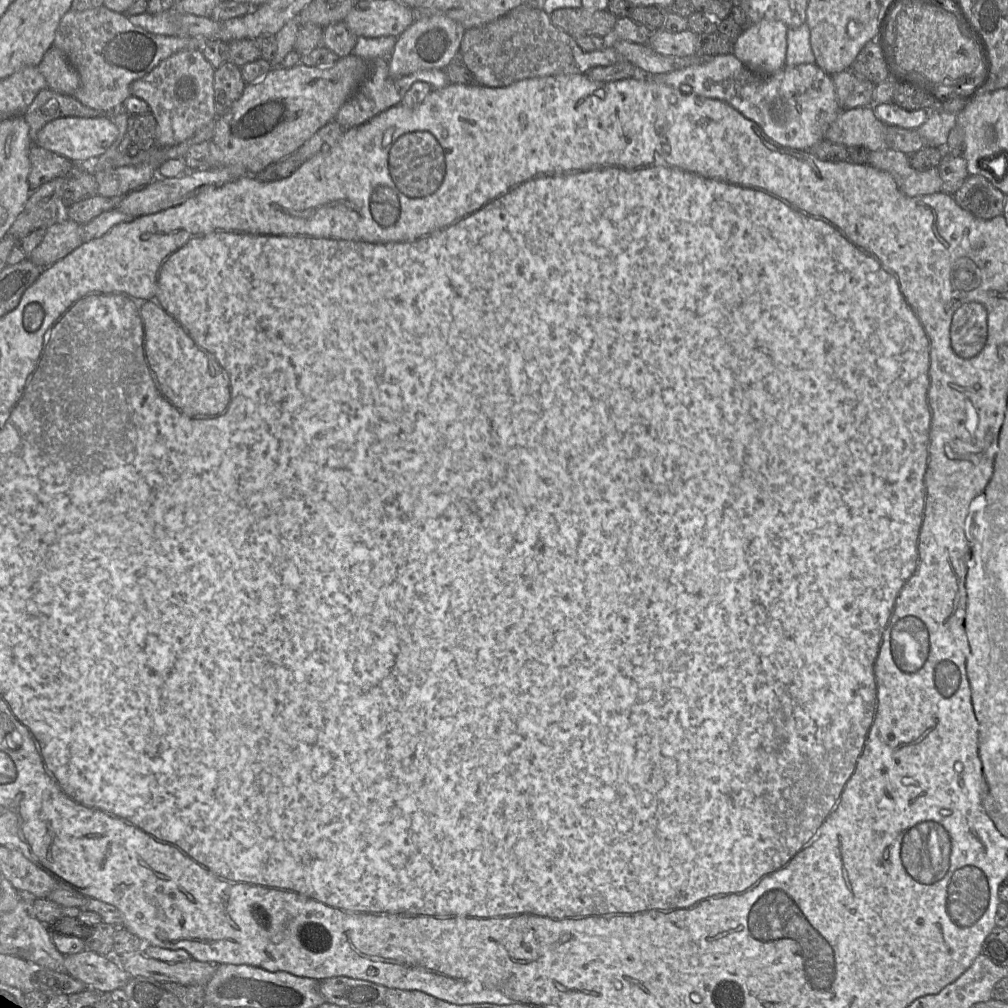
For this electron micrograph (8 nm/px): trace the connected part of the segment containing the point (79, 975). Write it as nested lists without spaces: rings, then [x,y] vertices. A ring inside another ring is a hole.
[[[89,948],[65,955],[64,965],[66,973],[100,993],[123,988],[132,978],[120,967],[116,957],[102,956]]]

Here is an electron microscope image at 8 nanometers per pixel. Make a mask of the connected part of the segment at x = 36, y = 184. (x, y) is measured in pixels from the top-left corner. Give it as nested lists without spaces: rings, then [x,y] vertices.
[[[35,144],[30,148],[29,159],[31,169],[28,183],[31,192],[55,178],[68,176],[76,171],[77,165],[82,165],[74,164],[68,158]]]

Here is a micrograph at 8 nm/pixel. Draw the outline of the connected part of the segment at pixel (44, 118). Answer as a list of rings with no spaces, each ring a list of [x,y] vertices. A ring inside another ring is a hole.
[[[45,88],[41,90],[37,96],[34,98],[32,104],[28,107],[26,112],[24,113],[24,118],[26,122],[29,125],[29,136],[32,142],[35,143],[37,135],[39,131],[49,122],[56,120],[58,118],[64,118],[64,117],[80,117],[80,118],[94,118],[101,116],[102,114],[109,114],[109,113],[103,113],[99,110],[92,109],[88,106],[83,105],[81,102],[79,102],[76,98],[73,96],[68,96],[65,94],[58,93],[56,91],[53,91],[49,88]]]

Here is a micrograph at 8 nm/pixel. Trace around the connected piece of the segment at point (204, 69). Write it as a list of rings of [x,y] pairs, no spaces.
[[[185,50],[164,59],[145,76],[131,83],[131,95],[148,104],[157,122],[155,147],[169,148],[180,144],[203,126],[215,122],[214,71],[201,50]]]

